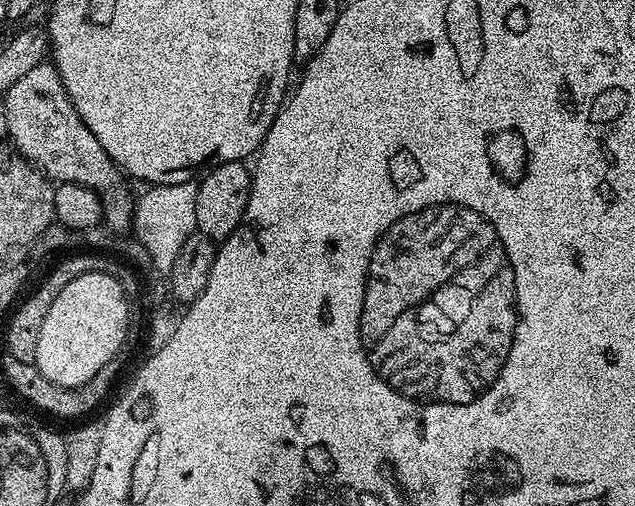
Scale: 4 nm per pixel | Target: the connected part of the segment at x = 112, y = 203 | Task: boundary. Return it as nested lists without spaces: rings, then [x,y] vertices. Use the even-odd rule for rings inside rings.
[[[43,62],[27,71],[14,83],[7,92],[3,93],[2,105],[5,108],[7,139],[12,139],[16,146],[15,151],[27,160],[33,168],[40,169],[49,180],[56,184],[81,184],[93,188],[100,193],[100,202],[104,206],[103,223],[109,224],[116,232],[128,232],[132,227],[132,210],[134,196],[120,185],[122,173],[116,163],[109,158],[106,150],[102,150],[102,142],[90,134],[90,126],[82,122],[78,110],[72,105],[72,100],[64,90],[60,75],[56,73],[56,65],[52,62]]]

